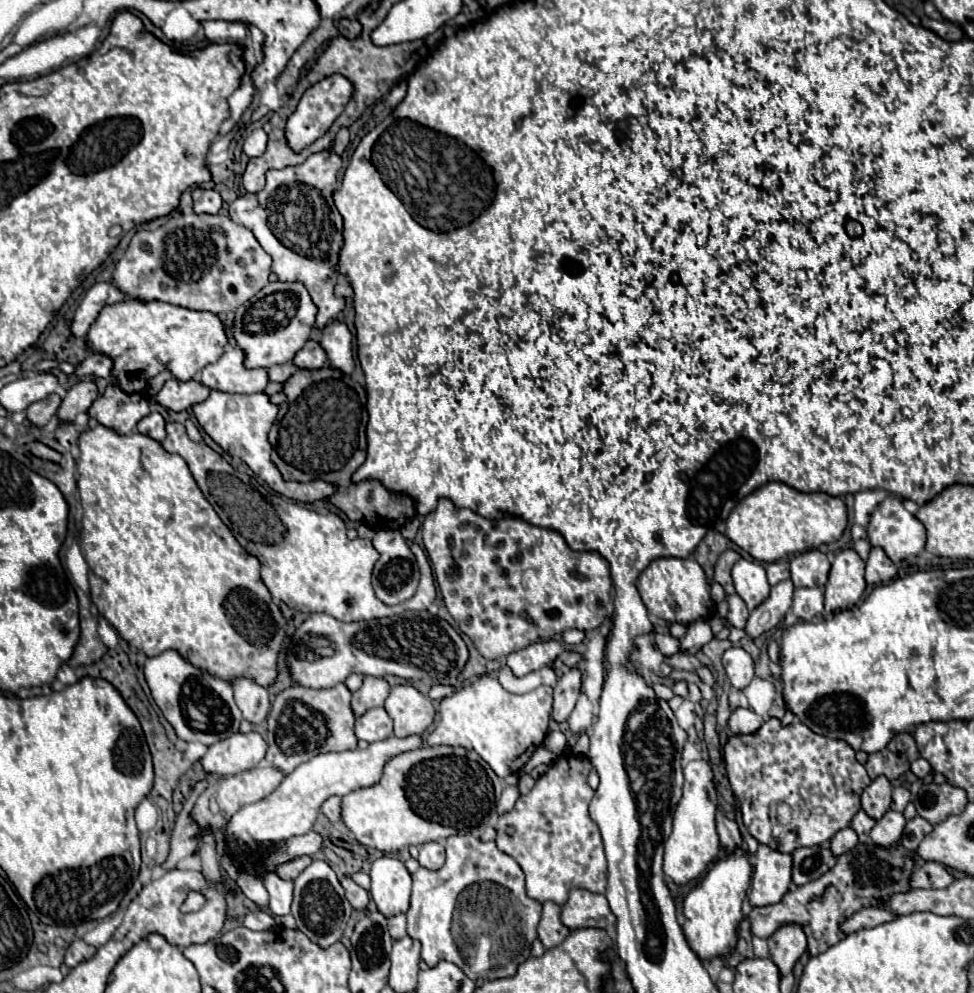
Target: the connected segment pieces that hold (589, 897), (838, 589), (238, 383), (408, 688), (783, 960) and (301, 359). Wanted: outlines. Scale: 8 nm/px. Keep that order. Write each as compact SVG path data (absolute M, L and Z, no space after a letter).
M571 889L567 903L561 907L561 923L571 931L585 927L605 929L615 925L615 915L611 913L605 895L587 889Z
M853 549L835 555L825 585L825 611L841 611L853 607L865 591L865 563Z
M231 347L217 363L211 363L201 373L201 383L227 393L259 393L269 383L269 373L263 367L247 369L245 351Z
M397 685L391 689L385 709L395 723L395 737L421 735L435 717L433 703L413 685Z
M797 923L779 927L767 941L769 941L771 959L779 967L781 975L787 975L793 969L795 961L807 951L805 931Z
M307 341L293 361L299 365L299 369L319 369L327 365L327 353L319 341Z

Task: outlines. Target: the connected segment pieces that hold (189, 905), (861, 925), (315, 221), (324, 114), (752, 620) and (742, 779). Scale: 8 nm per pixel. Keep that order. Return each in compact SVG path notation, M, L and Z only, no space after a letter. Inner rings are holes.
M189 893L189 897L187 897L187 901L183 903L183 913L189 913L189 911L199 911L201 907L205 905L205 897L203 895L199 895L199 893Z
M867 907L867 909L861 909L857 911L853 917L845 919L841 923L841 931L845 935L851 935L859 929L865 929L865 927L875 927L875 925L881 925L885 921L891 921L895 919L895 913L887 911L887 909L879 909L879 907Z
M331 149L323 153L315 153L305 159L305 163L285 169L269 169L267 171L267 185L257 193L245 193L243 197L237 197L229 205L229 217L245 225L253 231L261 247L273 257L273 271L279 275L281 281L303 281L307 285L307 291L311 299L315 301L319 313L317 313L317 327L323 329L331 319L335 319L343 307L345 299L335 295L335 279L339 279L339 253L343 247L343 217L335 207L333 193L339 189L337 173L341 169L341 157L335 155Z
M331 75L331 77L323 79L323 81L319 81L317 85L313 85L311 89L307 89L303 93L297 109L287 119L285 135L287 135L289 145L311 145L315 139L323 137L325 131L333 125L333 121L347 107L347 101L351 99L351 95L353 95L353 85L341 75Z
M785 579L779 585L771 587L771 595L757 607L751 611L749 619L747 619L747 633L751 637L759 637L761 633L773 629L787 613L787 609L791 607L791 599L793 599L793 581Z
M767 719L759 733L731 737L723 747L723 759L733 793L741 801L747 831L759 843L781 853L821 845L839 829L849 827L861 809L861 793L871 783L849 743L817 735L799 721L783 727L779 719ZM773 803L787 803L791 807L791 821L787 825L771 821ZM815 807L821 807L823 813L813 813Z

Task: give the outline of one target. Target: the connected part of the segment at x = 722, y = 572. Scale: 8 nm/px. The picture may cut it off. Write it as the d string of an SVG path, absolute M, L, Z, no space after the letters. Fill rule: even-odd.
M727 549L725 553L719 555L719 559L717 559L717 563L715 563L715 575L713 575L713 581L717 581L719 585L723 585L723 589L725 589L727 595L735 593L733 579L731 579L731 567L735 565L737 559L739 559L739 553Z

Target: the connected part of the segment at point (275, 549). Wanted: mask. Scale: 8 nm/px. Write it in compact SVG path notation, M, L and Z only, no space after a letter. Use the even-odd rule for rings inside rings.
M167 423L167 441L163 441L163 447L169 453L179 453L187 461L197 485L223 523L233 531L241 547L261 561L261 579L269 593L275 599L281 599L287 607L301 613L327 613L339 621L369 621L393 617L403 611L425 611L435 603L437 585L433 569L424 548L417 543L410 547L421 574L417 593L403 605L383 605L375 597L371 585L371 573L379 561L379 551L369 539L347 539L347 525L337 513L321 515L298 502L283 503L267 483L235 471L207 443L191 441L181 423ZM277 541L281 543L275 545Z

